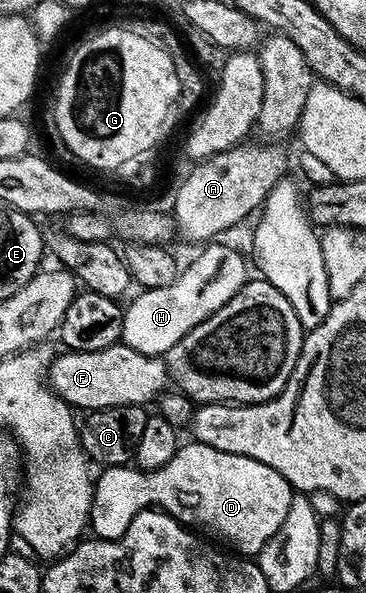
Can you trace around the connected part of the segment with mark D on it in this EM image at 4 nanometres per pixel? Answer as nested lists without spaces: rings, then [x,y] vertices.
[[[196,442],[186,443],[181,451],[175,454],[175,458],[171,458],[171,462],[157,472],[146,474],[141,470],[125,471],[129,470],[121,470],[114,475],[118,476],[106,486],[105,492],[96,493],[91,528],[92,531],[97,531],[94,533],[100,539],[118,540],[140,512],[157,509],[168,512],[170,516],[176,516],[186,526],[202,524],[203,527],[210,528],[215,535],[237,544],[236,551],[242,557],[253,558],[262,552],[265,544],[271,542],[271,538],[275,538],[275,534],[279,534],[283,522],[287,522],[287,514],[291,510],[295,495],[293,485],[271,466],[239,454],[227,454],[223,450],[215,450],[211,446]]]

